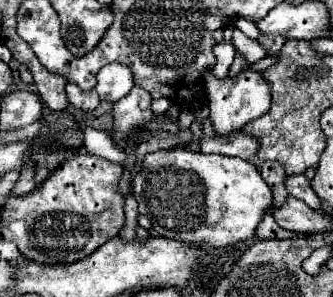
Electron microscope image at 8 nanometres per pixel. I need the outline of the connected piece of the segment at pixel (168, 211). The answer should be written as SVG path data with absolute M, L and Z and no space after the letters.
M187 148L159 150L147 154L141 162L141 170L135 174L133 196L139 202L139 214L145 214L151 220L153 232L157 236L181 240L187 244L209 244L215 248L225 248L237 242L253 240L255 228L261 222L263 212L273 202L271 188L251 162L231 156L191 152Z

